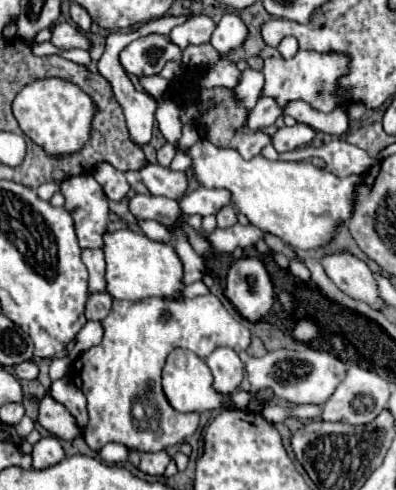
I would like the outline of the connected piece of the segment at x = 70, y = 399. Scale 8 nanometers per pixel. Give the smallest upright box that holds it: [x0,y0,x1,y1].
[49,378,87,426]

